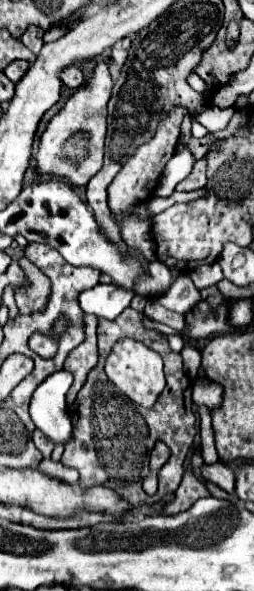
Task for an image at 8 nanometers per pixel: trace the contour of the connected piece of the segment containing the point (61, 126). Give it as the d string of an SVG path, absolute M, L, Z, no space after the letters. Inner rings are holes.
M99 62L91 76L85 80L85 84L67 100L65 108L49 122L45 134L39 142L39 156L37 156L37 172L41 174L55 174L59 178L67 178L73 186L85 186L103 166L103 142L107 134L107 102L111 98L113 80L109 74L109 66L105 62ZM73 134L87 134L89 136L89 152L71 162L71 156L65 154L63 146Z

